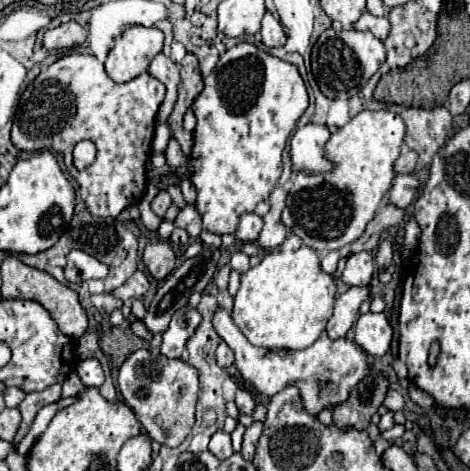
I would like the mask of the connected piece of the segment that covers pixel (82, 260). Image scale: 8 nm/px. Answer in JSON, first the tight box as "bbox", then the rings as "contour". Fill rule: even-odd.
{"bbox":[64,250,108,282],"contour":[[[72,250],[68,254],[68,264],[64,268],[64,276],[68,282],[84,282],[92,278],[106,278],[108,276],[108,266],[100,264],[94,256],[88,256],[86,252]]]}

